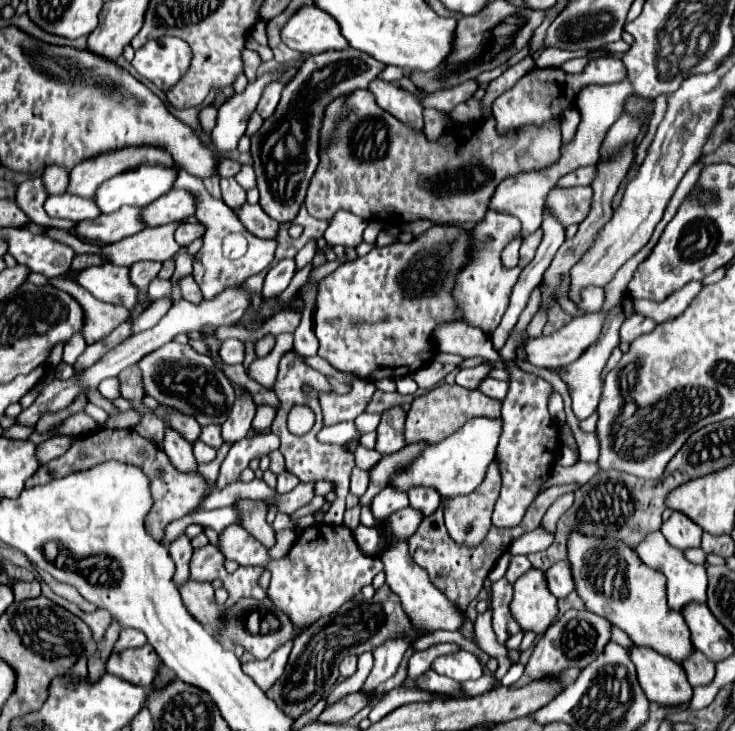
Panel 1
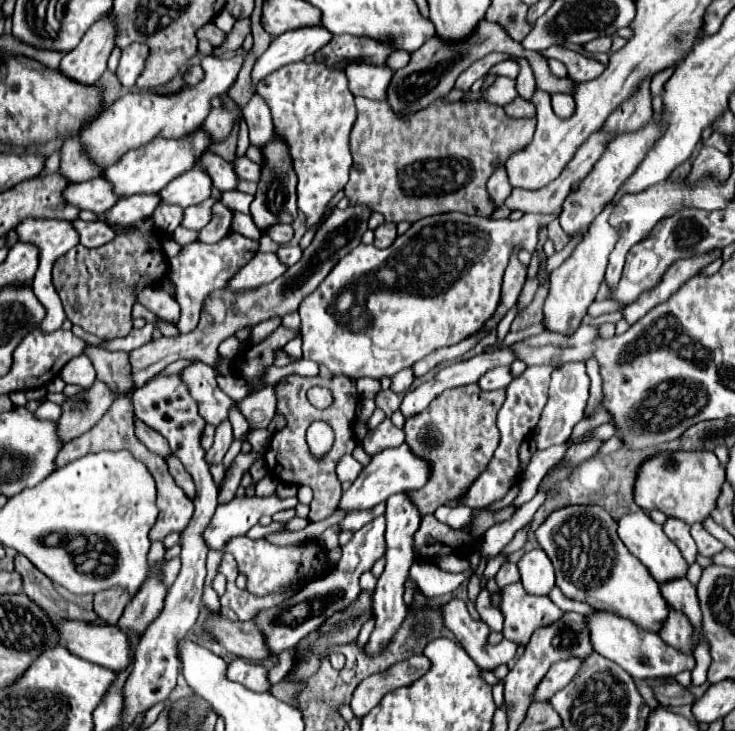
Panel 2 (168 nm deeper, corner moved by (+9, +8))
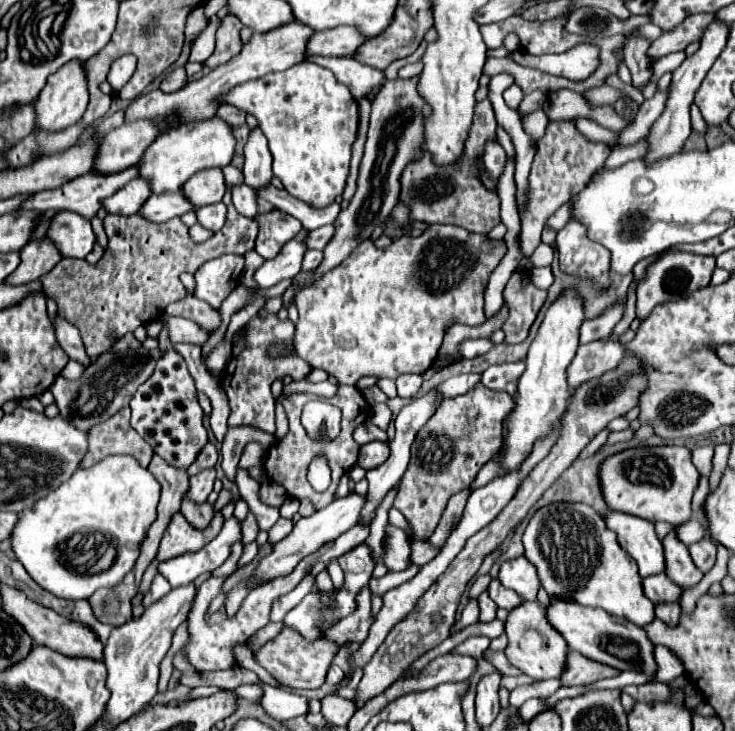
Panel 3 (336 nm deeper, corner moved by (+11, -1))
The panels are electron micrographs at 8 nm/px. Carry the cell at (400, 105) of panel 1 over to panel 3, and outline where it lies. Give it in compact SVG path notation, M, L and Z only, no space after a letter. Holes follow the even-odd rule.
M313 56L309 60L323 68L329 68L335 74L335 78L351 90L355 100L367 98L369 92L373 92L373 88L377 88L385 80L385 72L375 70L367 64L361 64L349 56L345 58L323 58L323 56L315 58Z

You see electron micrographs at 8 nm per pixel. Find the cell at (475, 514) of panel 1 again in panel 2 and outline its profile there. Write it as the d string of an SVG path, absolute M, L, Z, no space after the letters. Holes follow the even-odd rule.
M465 385L463 389L449 389L447 393L441 393L441 397L427 407L427 411L419 413L419 417L411 417L411 421L405 421L405 443L415 455L427 459L431 467L425 487L407 491L409 499L419 505L421 515L431 515L447 501L459 499L485 471L499 445L499 429L495 419L503 401L505 389L483 391L479 385Z

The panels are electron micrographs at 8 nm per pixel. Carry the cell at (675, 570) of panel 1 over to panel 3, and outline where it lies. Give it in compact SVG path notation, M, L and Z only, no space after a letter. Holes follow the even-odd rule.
M611 512L605 524L617 534L619 546L637 560L641 578L665 572L663 544L655 534L653 522L623 512Z

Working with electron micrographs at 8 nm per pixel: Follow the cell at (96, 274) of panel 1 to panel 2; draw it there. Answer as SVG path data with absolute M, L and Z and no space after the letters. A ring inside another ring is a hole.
M147 287L143 291L137 291L139 303L143 303L147 309L151 309L157 317L161 317L167 323L177 325L179 315L181 315L181 307L179 303L161 287Z

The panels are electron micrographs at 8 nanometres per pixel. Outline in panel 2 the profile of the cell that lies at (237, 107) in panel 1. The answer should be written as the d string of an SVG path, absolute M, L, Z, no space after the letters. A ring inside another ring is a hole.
M321 25L293 29L293 31L287 31L279 37L275 37L271 41L269 49L255 61L253 83L267 77L275 69L279 69L291 61L303 61L303 59L315 55L331 39L333 39L333 35L327 29L323 29Z

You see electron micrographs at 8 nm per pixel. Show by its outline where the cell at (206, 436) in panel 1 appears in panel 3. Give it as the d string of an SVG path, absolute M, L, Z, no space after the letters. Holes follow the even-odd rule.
M207 442L207 444L205 444L205 448L199 452L197 460L189 466L187 474L189 474L189 476L193 476L193 474L201 472L203 468L211 468L211 466L215 466L215 464L217 464L217 458L219 458L219 454L217 454L217 446L215 446L213 442Z

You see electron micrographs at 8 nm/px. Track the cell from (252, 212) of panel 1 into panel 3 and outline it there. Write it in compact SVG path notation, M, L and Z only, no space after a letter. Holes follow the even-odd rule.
M329 224L329 226L321 226L321 228L317 228L317 230L313 230L313 232L307 232L307 236L305 236L305 246L307 248L317 248L317 250L323 250L325 248L325 244L331 240L331 236L333 236L333 226Z

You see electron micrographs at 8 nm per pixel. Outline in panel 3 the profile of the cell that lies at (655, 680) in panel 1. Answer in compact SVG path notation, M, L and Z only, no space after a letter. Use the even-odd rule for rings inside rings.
M553 600L553 604L547 608L547 618L551 626L557 628L559 634L567 640L569 648L577 650L585 658L605 662L607 666L613 666L617 670L645 670L645 674L657 674L657 662L653 656L655 646L653 642L649 642L645 630L635 626L633 622L611 616L601 608L585 608L565 600Z

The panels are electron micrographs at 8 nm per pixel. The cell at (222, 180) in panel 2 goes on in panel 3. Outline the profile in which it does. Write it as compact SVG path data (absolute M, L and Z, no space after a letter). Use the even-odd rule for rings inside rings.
M245 184L231 186L231 200L239 214L243 214L247 218L253 218L259 214L257 204L255 204L255 190L249 190L249 186L245 186Z

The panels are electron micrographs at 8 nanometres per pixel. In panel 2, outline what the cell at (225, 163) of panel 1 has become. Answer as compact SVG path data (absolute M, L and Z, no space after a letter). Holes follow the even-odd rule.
M247 157L235 159L235 169L237 169L239 177L245 179L245 181L255 181L255 183L257 183L259 177L261 177L261 167L259 167L257 163L249 161Z

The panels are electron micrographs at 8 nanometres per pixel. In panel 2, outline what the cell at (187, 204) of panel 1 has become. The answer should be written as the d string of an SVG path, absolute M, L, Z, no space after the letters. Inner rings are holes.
M195 167L187 173L175 177L175 181L171 181L171 185L167 185L167 189L163 189L163 193L159 193L159 195L163 197L163 203L179 205L185 209L189 205L201 203L207 197L211 197L211 187L213 187L213 181L205 173L205 169Z

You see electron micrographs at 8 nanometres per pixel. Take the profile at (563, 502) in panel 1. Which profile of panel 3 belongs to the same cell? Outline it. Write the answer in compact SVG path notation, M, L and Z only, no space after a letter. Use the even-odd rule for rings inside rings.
M483 574L483 576L477 576L477 580L471 584L471 590L469 590L469 596L471 598L477 598L481 592L485 592L487 590L487 586L489 586L489 582L491 582L491 576L489 574Z

